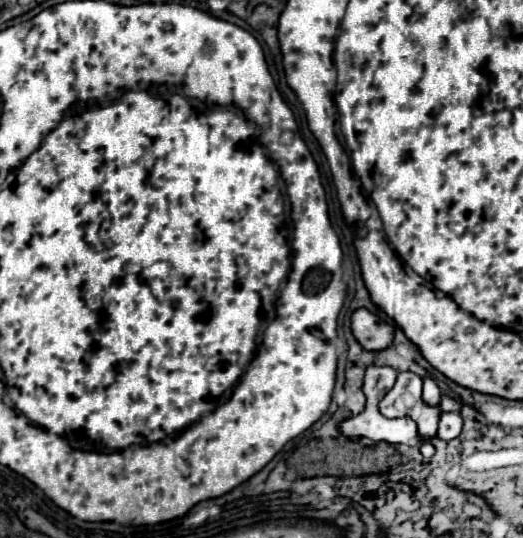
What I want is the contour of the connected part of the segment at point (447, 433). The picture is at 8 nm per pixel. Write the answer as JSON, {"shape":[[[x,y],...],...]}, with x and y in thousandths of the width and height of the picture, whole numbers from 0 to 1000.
{"shape":[[[843,768],[836,812],[851,816],[851,820],[870,816],[881,805],[881,794],[885,794],[885,779],[878,768]]]}

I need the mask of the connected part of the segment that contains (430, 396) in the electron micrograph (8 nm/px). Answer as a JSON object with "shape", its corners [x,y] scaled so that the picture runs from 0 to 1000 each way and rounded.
{"shape":[[[822,701],[809,703],[807,742],[824,757],[836,757],[839,745],[843,745],[841,721],[836,719],[834,710]]]}

